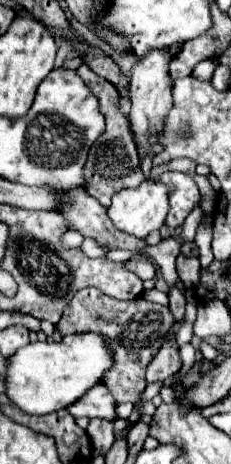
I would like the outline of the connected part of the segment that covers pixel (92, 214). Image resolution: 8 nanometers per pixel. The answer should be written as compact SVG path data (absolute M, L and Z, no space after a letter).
M83 188L71 190L69 194L73 196L73 204L69 206L69 210L61 212L67 218L69 228L79 230L85 238L95 238L99 244L109 248L125 248L133 252L147 248L145 240L133 238L117 230L107 216L107 208L103 208Z

